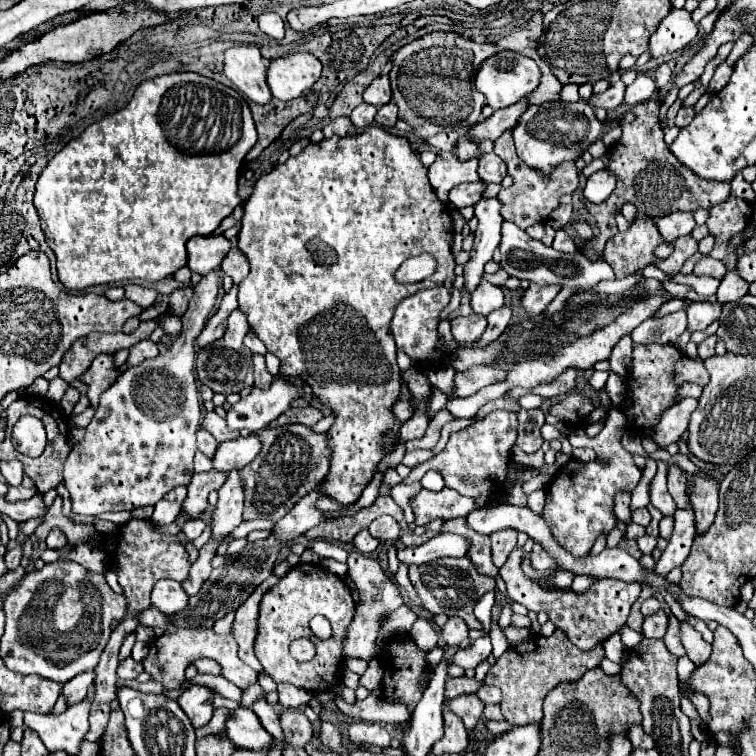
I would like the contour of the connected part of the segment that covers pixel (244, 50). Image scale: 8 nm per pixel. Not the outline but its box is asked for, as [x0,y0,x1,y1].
[224,45,272,103]

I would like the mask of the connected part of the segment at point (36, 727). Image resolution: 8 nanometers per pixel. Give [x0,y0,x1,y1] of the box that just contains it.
[24,687,94,755]

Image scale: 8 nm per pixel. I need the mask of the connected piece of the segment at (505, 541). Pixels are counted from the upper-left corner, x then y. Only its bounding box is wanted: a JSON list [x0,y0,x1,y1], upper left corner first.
[490,529,516,569]

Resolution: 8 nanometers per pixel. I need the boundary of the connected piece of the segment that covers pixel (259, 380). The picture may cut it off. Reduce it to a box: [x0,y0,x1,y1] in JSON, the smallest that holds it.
[252,355,274,387]

